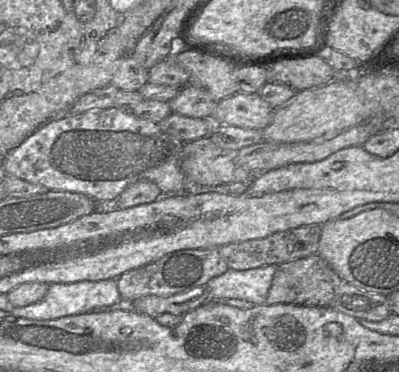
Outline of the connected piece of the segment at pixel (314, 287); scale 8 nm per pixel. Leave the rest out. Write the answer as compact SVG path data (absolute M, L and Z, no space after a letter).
M312 254L277 266L265 303L331 307L335 291L342 283L343 280L320 255Z

